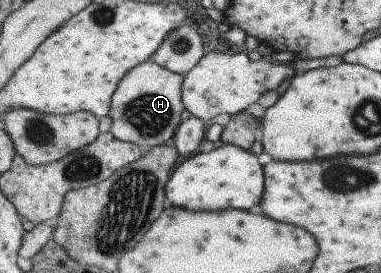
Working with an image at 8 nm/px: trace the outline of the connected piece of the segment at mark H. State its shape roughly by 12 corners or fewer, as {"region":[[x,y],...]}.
{"region":[[150,60],[122,80],[110,131],[152,149],[185,121],[186,76]]}

